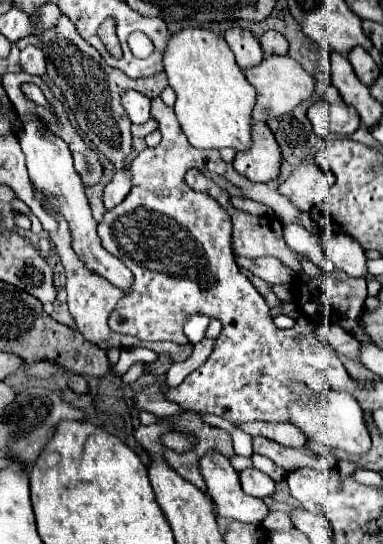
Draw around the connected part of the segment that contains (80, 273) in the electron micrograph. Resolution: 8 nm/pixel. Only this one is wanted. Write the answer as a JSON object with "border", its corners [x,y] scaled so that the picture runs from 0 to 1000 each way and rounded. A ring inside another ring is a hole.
{"border":[[[144,399],[144,403],[154,406],[154,421],[149,421],[144,428],[133,428],[133,443],[138,443],[138,450],[149,454],[149,469],[154,469],[159,483],[164,483],[164,491],[170,491],[170,506],[175,506],[170,531],[175,531],[180,575],[185,575],[185,583],[196,586],[206,612],[211,612],[227,627],[248,631],[253,638],[264,638],[264,642],[274,642],[274,645],[285,645],[285,642],[295,642],[295,638],[326,642],[326,638],[342,638],[342,634],[368,634],[368,638],[394,642],[394,645],[405,645],[405,649],[415,649],[415,645],[441,645],[441,649],[457,653],[462,664],[483,664],[483,660],[504,649],[504,634],[499,634],[499,631],[488,631],[488,634],[467,634],[467,631],[439,627],[431,627],[431,631],[384,631],[384,627],[363,627],[358,619],[311,616],[311,612],[300,612],[300,608],[285,605],[279,586],[285,586],[290,572],[300,568],[305,553],[311,553],[326,539],[321,539],[321,531],[290,524],[279,513],[258,509],[258,506],[238,506],[227,494],[217,494],[217,487],[206,483],[206,472],[185,461],[185,428],[175,425],[170,403],[154,403],[154,399]]]}

